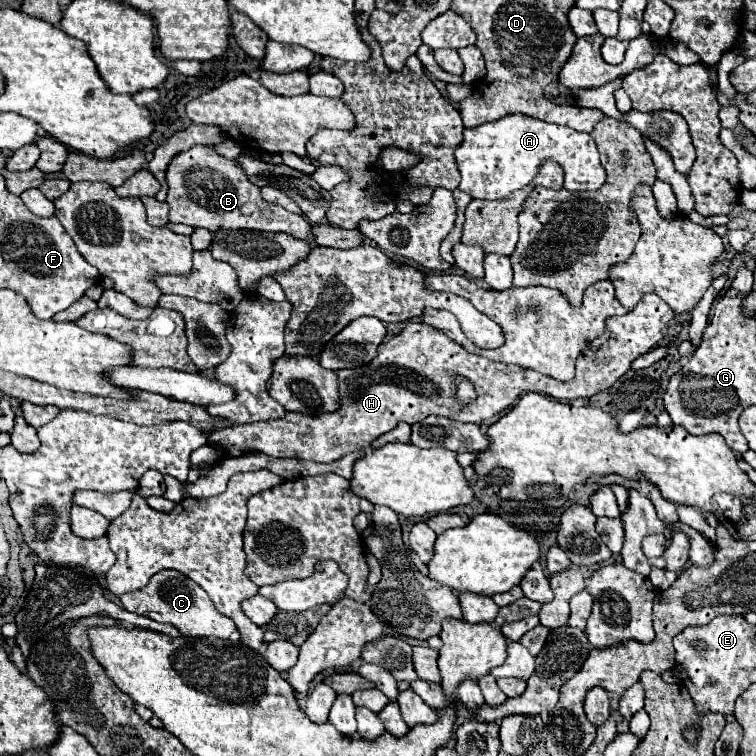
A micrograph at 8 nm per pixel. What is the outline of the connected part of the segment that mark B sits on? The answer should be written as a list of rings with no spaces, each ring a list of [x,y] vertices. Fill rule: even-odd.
[[[196,145],[190,151],[176,155],[166,171],[166,181],[170,187],[166,199],[170,205],[170,223],[184,223],[194,229],[202,227],[212,233],[222,229],[288,233],[312,243],[312,227],[302,215],[294,215],[284,207],[266,203],[260,195],[260,187],[250,183],[240,163],[218,155],[212,147]]]

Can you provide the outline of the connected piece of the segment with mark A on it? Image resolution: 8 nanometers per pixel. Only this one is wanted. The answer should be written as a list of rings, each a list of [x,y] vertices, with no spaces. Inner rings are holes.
[[[512,115],[464,129],[464,141],[456,148],[456,154],[462,177],[459,189],[468,193],[472,199],[508,197],[510,193],[532,183],[546,159],[558,163],[564,169],[566,179],[563,187],[568,191],[596,191],[606,179],[606,171],[598,159],[598,149],[588,133],[544,121],[532,121],[530,117]]]

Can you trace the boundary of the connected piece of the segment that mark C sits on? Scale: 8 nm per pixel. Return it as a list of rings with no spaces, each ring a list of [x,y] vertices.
[[[178,571],[156,573],[152,577],[152,581],[148,581],[146,587],[142,587],[138,591],[124,593],[120,597],[120,601],[122,601],[124,609],[128,609],[136,615],[144,615],[144,617],[150,617],[154,621],[174,625],[184,637],[214,635],[214,637],[220,637],[220,639],[228,639],[236,631],[236,625],[228,617],[224,617],[222,613],[216,611],[208,593],[198,583],[194,583],[192,579],[188,579],[186,575],[182,575]]]

